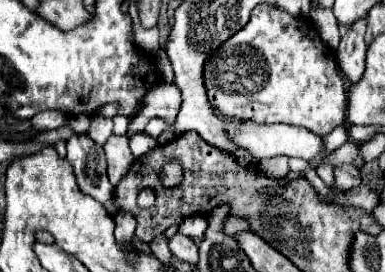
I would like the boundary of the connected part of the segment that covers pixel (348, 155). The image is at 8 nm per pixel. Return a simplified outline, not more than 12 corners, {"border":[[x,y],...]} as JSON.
{"border":[[345,142],[339,150],[327,154],[323,162],[333,166],[349,162],[363,168],[359,146]]}

